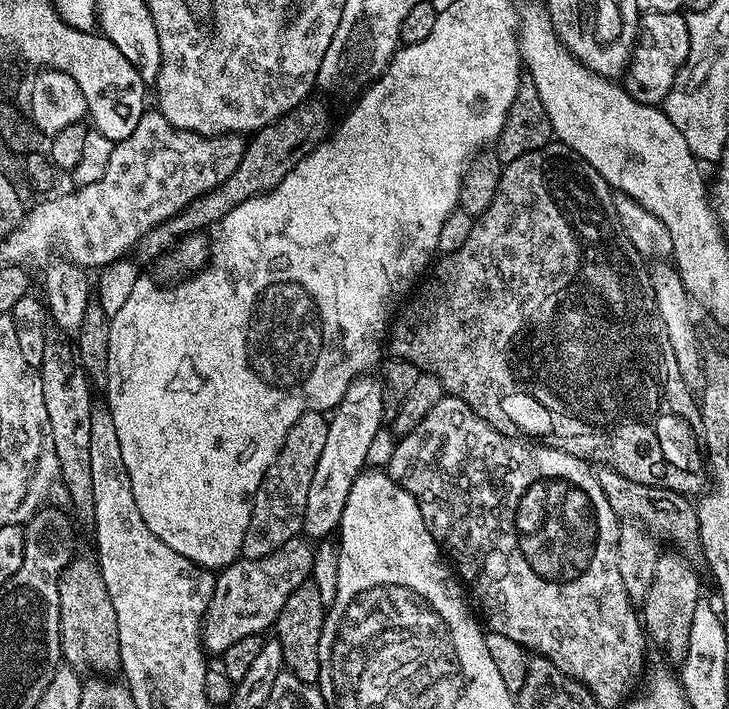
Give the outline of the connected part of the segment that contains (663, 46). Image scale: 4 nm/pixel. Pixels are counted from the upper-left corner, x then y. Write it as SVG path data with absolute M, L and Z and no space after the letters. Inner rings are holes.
M645 11L636 30L636 43L622 86L638 102L663 105L674 86L677 71L684 67L689 50L688 22L680 12Z

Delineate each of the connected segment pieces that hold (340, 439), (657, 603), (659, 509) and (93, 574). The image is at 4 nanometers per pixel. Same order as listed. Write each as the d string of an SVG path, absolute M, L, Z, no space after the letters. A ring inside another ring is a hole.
M365 374L353 380L346 394L335 408L331 409L328 429L326 430L326 447L318 466L314 466L314 478L310 482L310 491L306 493L306 510L302 532L309 541L323 541L330 532L335 533L350 494L350 486L357 476L365 471L366 450L374 439L374 434L385 423L382 410L382 386L379 379Z
M665 551L657 558L654 580L642 601L642 627L651 643L653 640L670 659L680 662L690 646L690 626L694 622L694 610L701 604L702 596L700 580L696 577L695 570L684 561L687 559L679 551L671 551Z
M607 466L601 467L598 475L602 490L606 494L610 506L616 511L617 517L631 518L657 542L673 540L677 544L673 545L681 553L689 554L688 552L699 553L701 551L697 505L689 497L658 484L634 482Z
M75 557L60 576L60 643L69 665L89 664L96 674L108 674L119 665L118 618L95 559Z

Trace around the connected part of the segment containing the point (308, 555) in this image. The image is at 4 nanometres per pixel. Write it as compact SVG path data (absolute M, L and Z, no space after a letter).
M293 538L273 556L261 560L241 558L229 564L216 576L216 589L210 598L202 621L202 644L205 649L219 653L225 645L238 642L247 636L266 633L276 623L278 614L290 598L290 594L304 584L312 575L314 548L307 539Z

